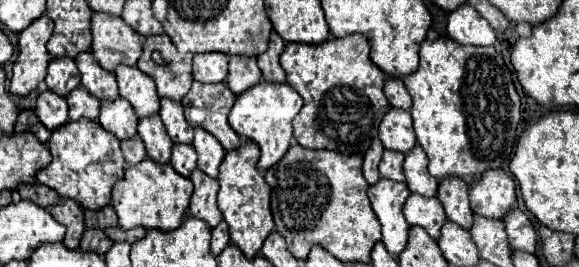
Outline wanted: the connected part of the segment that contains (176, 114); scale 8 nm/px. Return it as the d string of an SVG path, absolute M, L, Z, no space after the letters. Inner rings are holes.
M160 98L160 116L162 116L164 128L166 128L168 136L172 138L172 142L178 142L178 144L192 142L192 126L186 122L180 102Z

